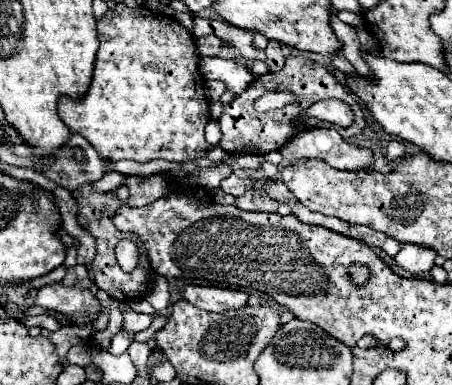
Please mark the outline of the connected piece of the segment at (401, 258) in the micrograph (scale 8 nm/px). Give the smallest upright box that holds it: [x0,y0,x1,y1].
[394,244,436,276]

